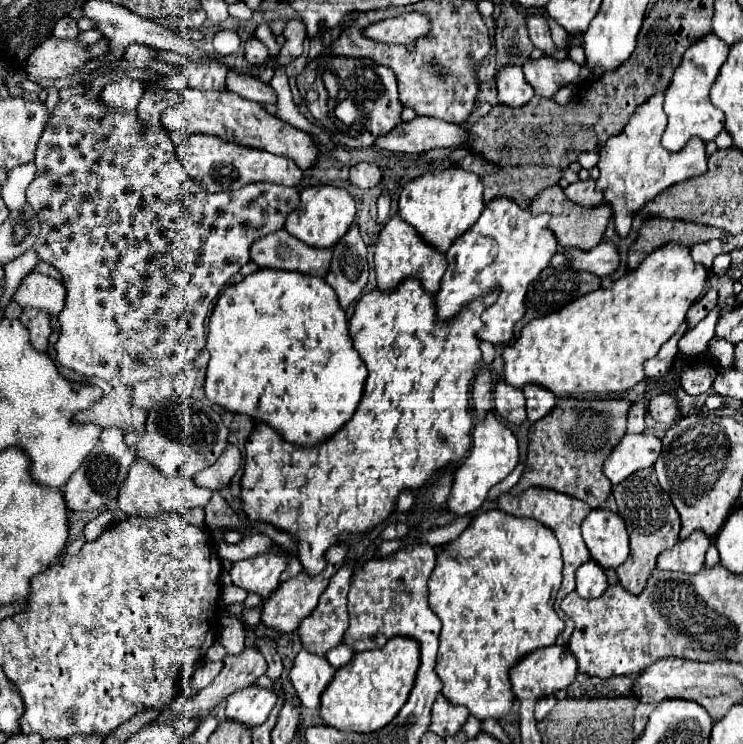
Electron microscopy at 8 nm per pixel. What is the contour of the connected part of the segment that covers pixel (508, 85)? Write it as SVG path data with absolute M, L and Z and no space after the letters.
M518 66L502 68L496 78L496 84L498 84L498 104L510 106L510 108L526 106L526 102L530 102L530 98L534 96L532 86L528 86L522 74L522 68Z

